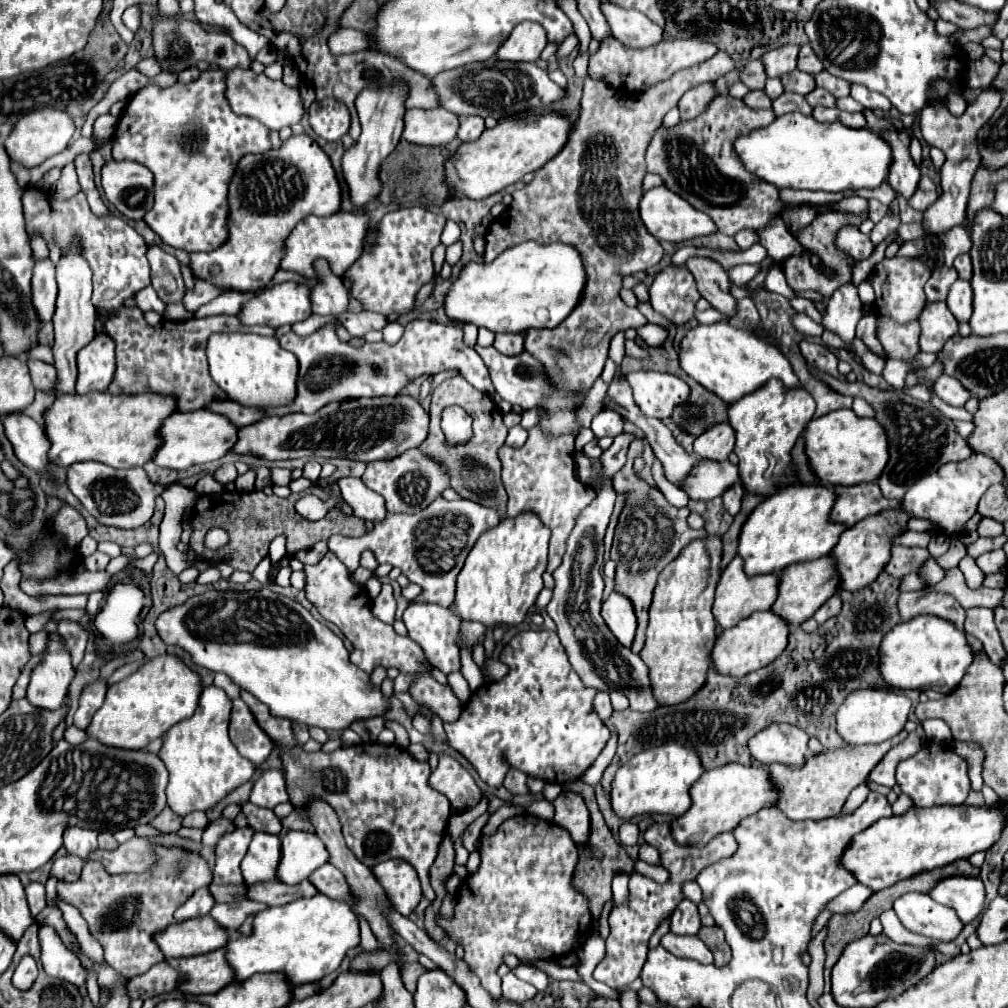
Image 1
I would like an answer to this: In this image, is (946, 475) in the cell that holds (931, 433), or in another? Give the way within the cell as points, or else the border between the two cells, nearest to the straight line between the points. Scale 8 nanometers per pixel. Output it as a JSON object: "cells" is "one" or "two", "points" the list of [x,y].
{"cells":"two","points":[[919,481],[921,478],[936,472],[941,466],[949,462],[967,459],[969,456]]}

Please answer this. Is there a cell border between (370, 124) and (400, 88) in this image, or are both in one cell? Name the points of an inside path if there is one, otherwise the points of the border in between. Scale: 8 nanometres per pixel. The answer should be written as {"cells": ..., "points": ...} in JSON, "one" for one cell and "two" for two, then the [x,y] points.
{"cells":"one","points":[[374,125]]}

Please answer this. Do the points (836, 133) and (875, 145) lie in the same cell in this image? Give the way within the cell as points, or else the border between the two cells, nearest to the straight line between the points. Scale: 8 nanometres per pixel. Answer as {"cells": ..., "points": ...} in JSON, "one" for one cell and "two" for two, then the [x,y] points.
{"cells":"one","points":[[865,154]]}

